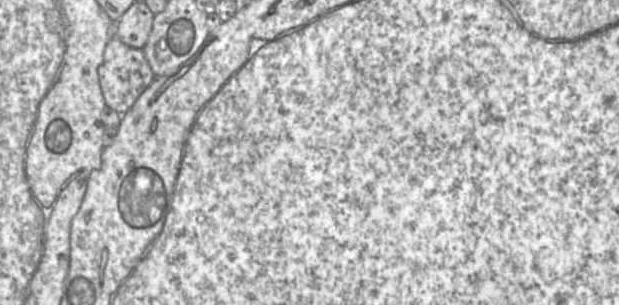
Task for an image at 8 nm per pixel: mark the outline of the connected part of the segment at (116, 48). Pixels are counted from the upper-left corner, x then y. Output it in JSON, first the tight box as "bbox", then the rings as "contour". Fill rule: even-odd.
{"bbox":[98,36,155,115],"contour":[[[116,36],[108,39],[103,61],[98,68],[98,77],[105,106],[122,115],[132,107],[137,98],[155,79],[143,50],[127,46]]]}

